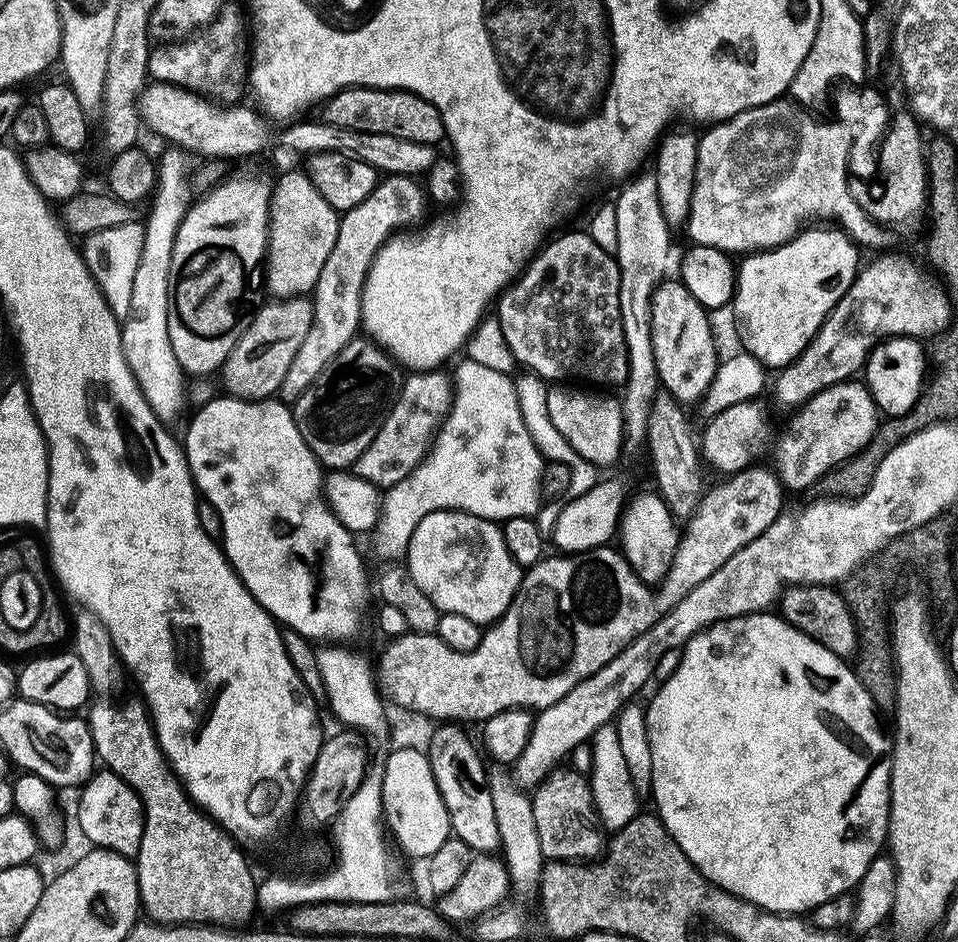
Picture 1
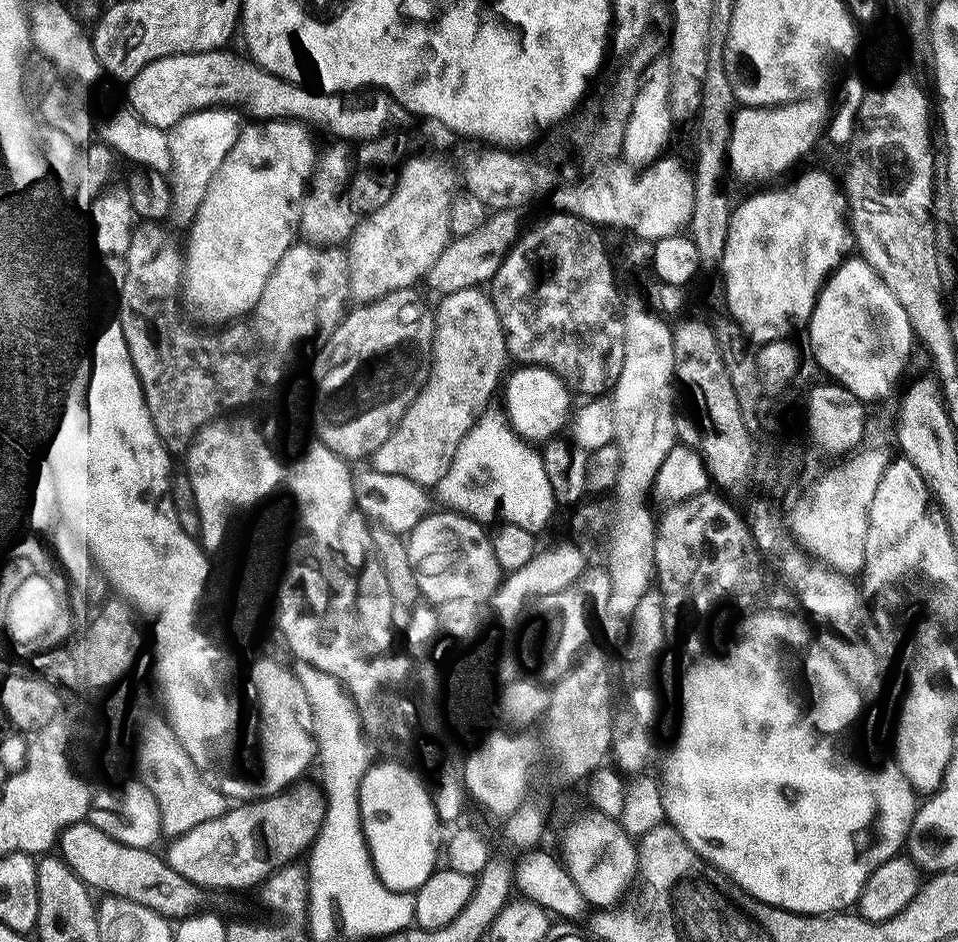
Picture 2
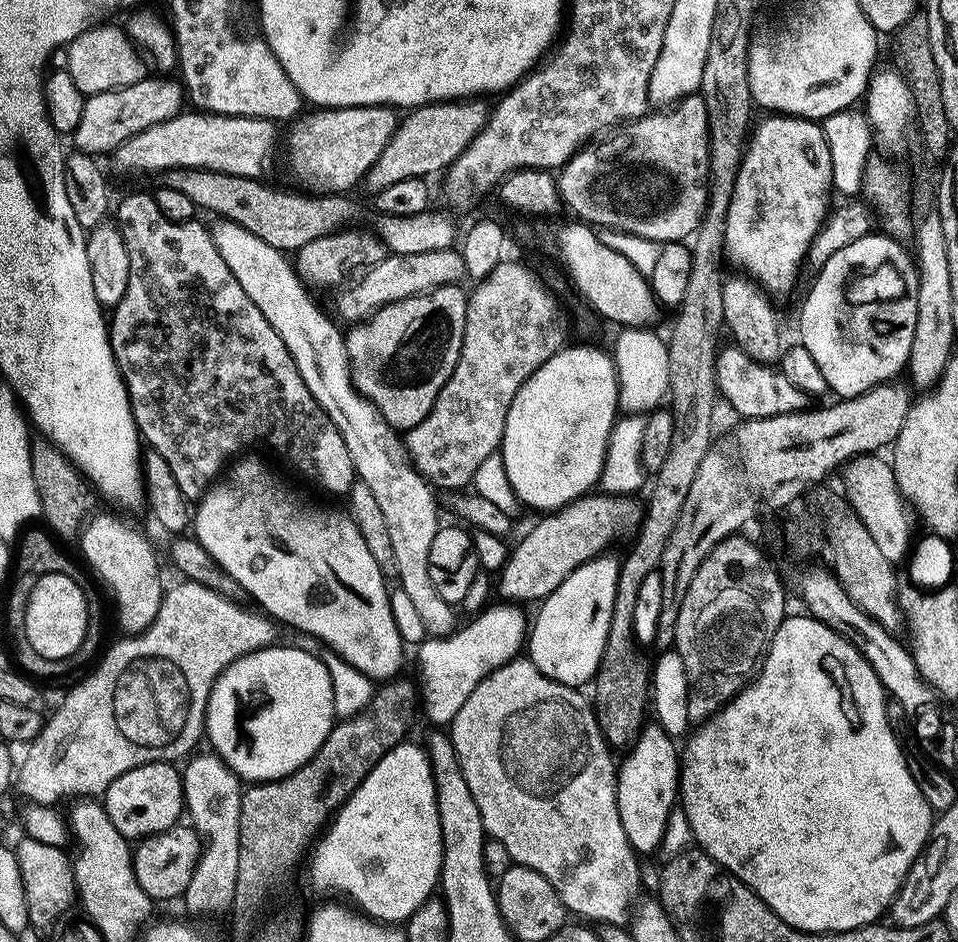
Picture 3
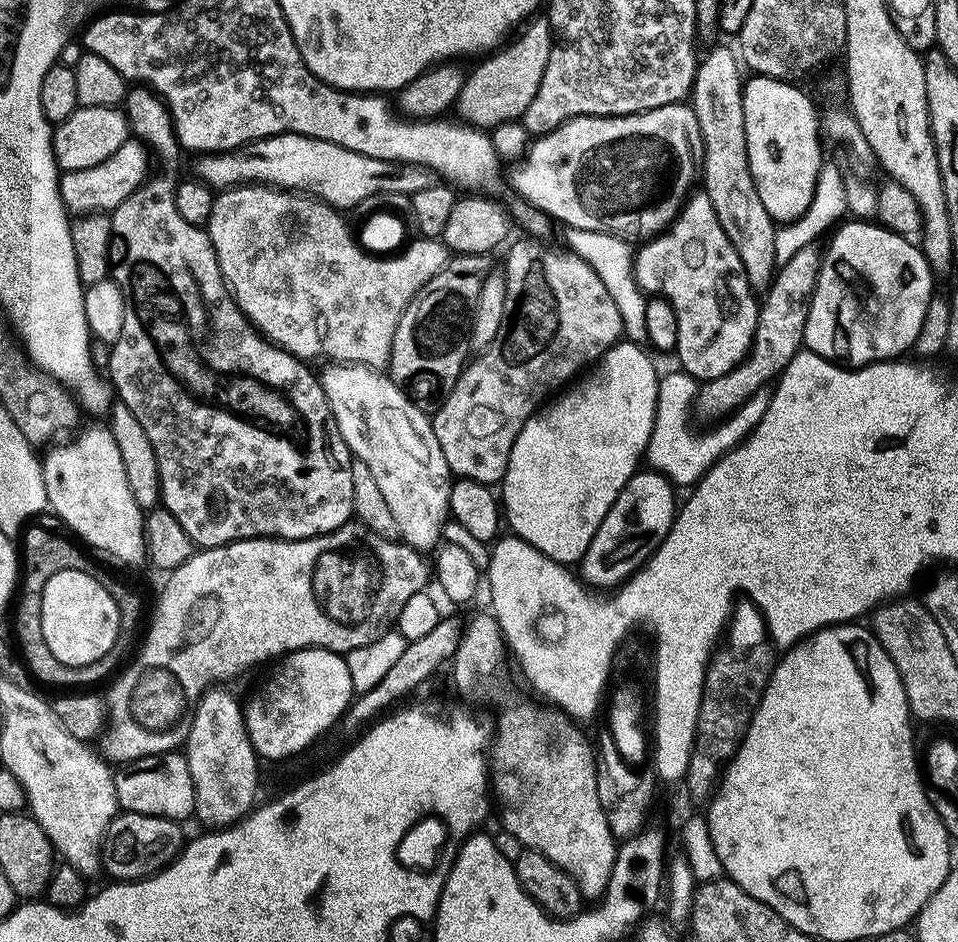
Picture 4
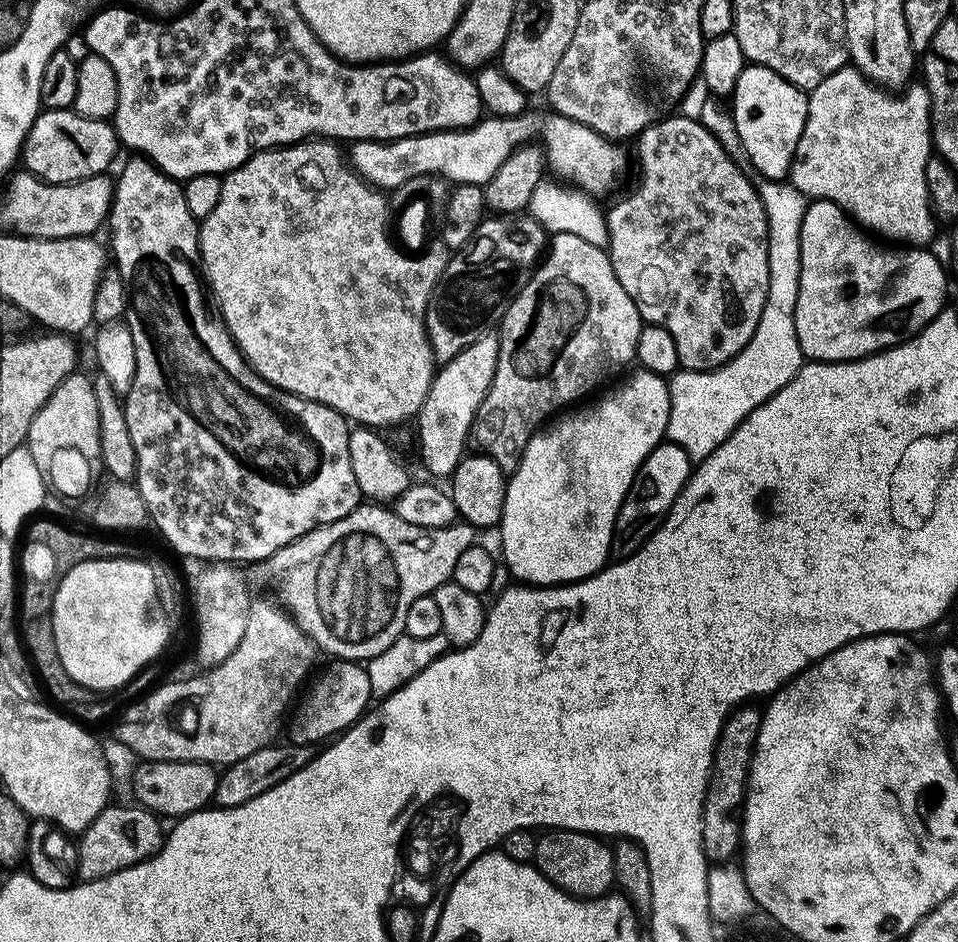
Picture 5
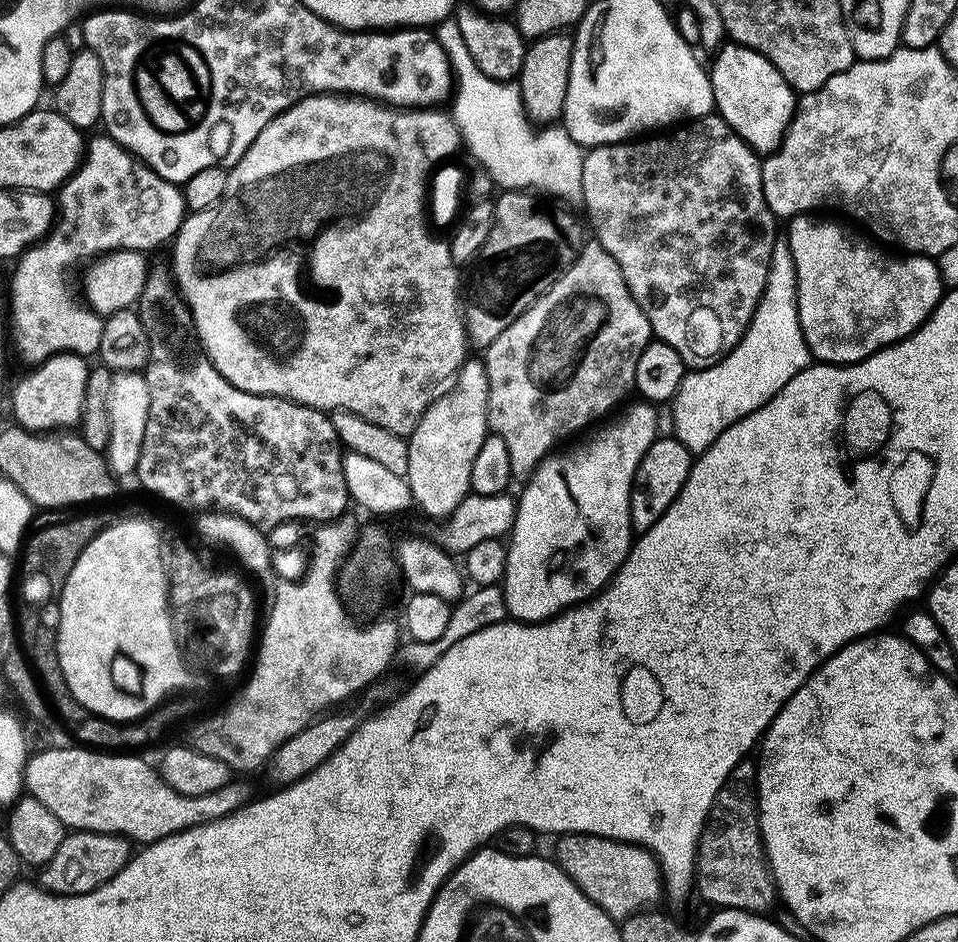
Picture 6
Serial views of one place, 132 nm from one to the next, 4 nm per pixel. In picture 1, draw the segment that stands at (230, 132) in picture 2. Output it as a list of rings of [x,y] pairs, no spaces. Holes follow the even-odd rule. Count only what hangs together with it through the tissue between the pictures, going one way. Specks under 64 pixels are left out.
[[[179,148],[167,149],[158,162],[157,190],[152,210],[145,223],[142,260],[134,276],[131,290],[131,310],[123,323],[123,354],[142,394],[150,402],[154,414],[165,424],[172,426],[184,412],[184,403],[190,400],[190,392],[184,388],[186,374],[174,354],[169,334],[169,282],[173,261],[174,242],[178,230],[190,207],[188,176],[192,166],[191,155]]]

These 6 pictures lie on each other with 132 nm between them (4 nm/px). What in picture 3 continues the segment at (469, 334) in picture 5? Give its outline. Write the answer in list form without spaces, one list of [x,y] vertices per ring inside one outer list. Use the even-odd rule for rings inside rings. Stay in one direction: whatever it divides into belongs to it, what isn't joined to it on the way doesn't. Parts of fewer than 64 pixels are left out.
[[[445,284],[421,296],[406,298],[402,302],[388,304],[386,307],[378,309],[372,316],[369,316],[367,320],[357,323],[355,327],[353,327],[356,329],[354,329],[352,333],[350,331],[347,333],[346,343],[348,345],[348,358],[352,361],[352,384],[364,399],[369,400],[369,402],[384,415],[384,421],[386,421],[390,427],[395,428],[397,433],[407,434],[412,432],[418,426],[422,426],[422,422],[426,422],[426,418],[430,418],[430,414],[434,410],[434,406],[438,402],[442,390],[448,385],[450,378],[454,374],[454,370],[458,366],[460,355],[462,354],[462,346],[466,338],[466,314],[468,313],[469,293],[467,291],[463,292],[464,290],[463,287],[455,284]]]

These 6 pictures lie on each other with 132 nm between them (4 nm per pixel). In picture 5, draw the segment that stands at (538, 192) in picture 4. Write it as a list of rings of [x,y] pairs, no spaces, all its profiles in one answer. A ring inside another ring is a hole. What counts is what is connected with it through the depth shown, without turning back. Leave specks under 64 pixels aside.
[[[533,114],[519,118],[488,118],[462,132],[432,132],[429,136],[406,138],[414,142],[414,148],[424,148],[424,176],[436,176],[453,185],[479,184],[487,186],[502,170],[502,166],[516,153],[517,148],[527,145],[539,134],[544,141],[546,164],[557,172],[561,181],[575,186],[579,191],[593,198],[608,196],[624,184],[628,176],[627,147],[607,140],[594,130],[582,126],[565,116],[548,114],[544,121]]]

